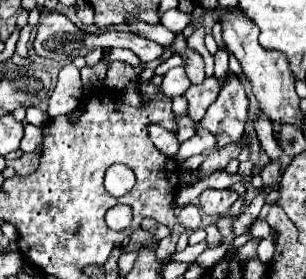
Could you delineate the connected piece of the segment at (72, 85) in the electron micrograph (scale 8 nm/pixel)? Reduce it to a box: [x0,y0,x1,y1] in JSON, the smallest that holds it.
[47,65,81,119]

